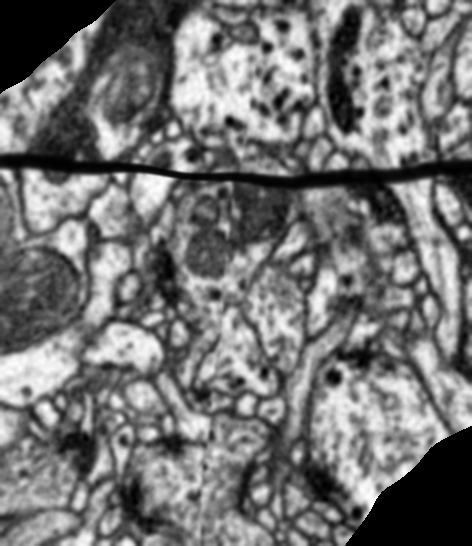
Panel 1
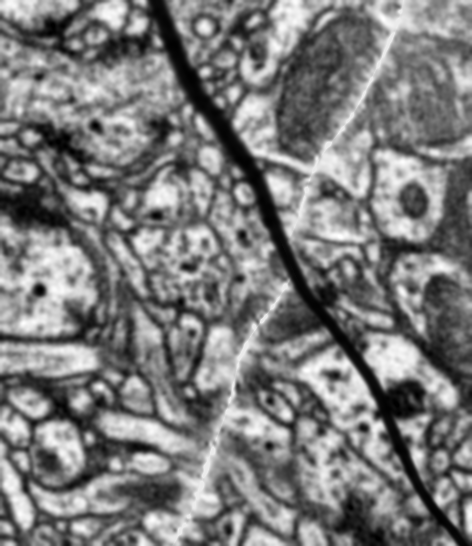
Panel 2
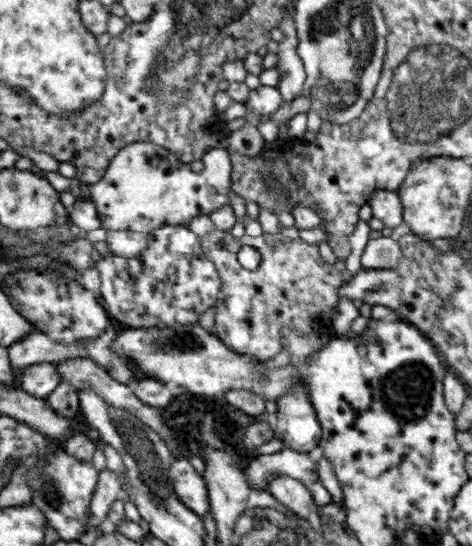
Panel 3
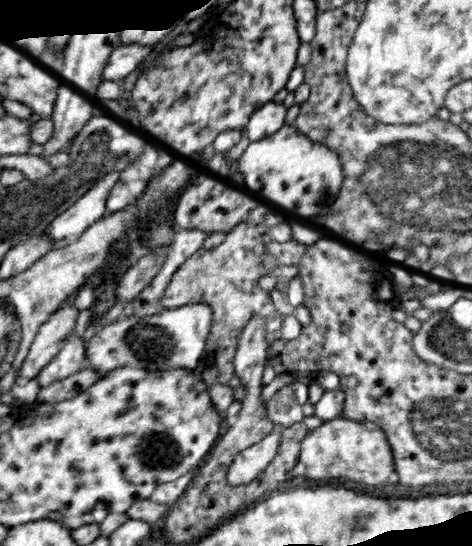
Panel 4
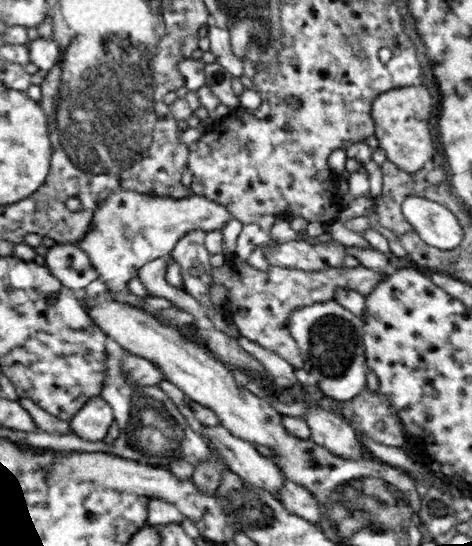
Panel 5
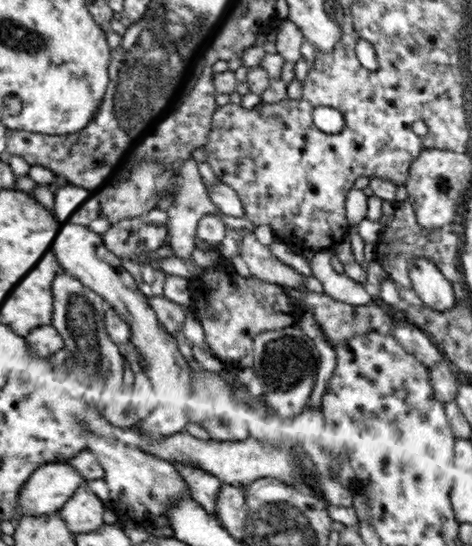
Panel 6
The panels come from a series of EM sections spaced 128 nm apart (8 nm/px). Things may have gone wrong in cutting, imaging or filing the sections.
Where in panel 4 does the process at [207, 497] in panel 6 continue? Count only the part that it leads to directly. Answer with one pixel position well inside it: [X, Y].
[93, 207]

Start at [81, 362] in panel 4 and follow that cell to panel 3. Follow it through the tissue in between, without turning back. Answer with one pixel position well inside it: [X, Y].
[287, 462]

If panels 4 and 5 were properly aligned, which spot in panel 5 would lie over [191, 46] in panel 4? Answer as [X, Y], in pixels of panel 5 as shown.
[9, 363]

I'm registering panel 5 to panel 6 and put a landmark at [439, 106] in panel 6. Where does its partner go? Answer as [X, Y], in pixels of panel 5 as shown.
[382, 43]

